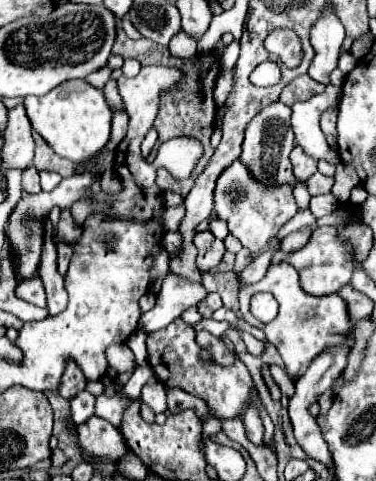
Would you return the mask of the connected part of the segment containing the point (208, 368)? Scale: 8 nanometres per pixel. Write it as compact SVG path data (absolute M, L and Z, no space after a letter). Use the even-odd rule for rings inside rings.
M180 319L172 321L168 327L160 331L150 333L146 339L146 345L148 345L148 361L154 373L158 375L158 379L164 381L164 385L180 387L190 395L202 397L208 403L212 415L220 419L242 413L242 403L248 403L248 391L254 385L242 361L236 361L232 367L220 367L216 363L202 363L198 359L200 347L194 341L194 329Z

